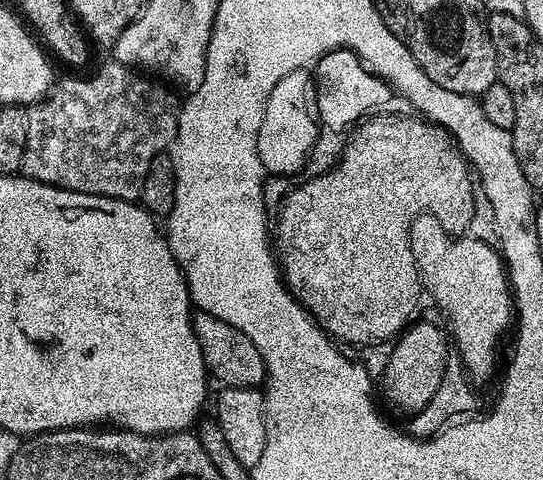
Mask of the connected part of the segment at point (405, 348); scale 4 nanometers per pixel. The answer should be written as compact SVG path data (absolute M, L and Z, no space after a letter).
M431 320L425 324L412 323L392 345L379 381L386 402L395 409L419 414L439 389L451 349L448 333L441 328Z

